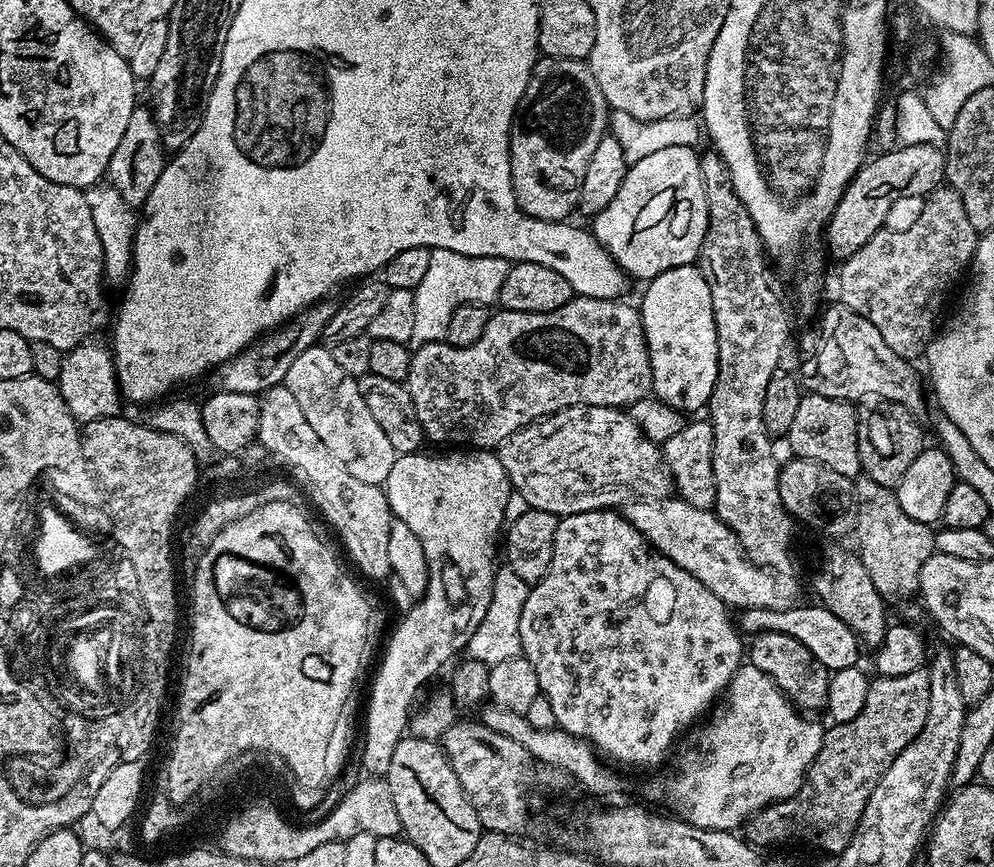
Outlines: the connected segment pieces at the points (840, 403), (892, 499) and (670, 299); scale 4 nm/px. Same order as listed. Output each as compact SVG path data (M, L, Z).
M809 391L801 395L794 422L788 431L794 457L812 459L828 466L835 473L856 478L861 475L858 454L858 412L849 401L826 398L822 394Z
M861 475L854 485L855 547L862 566L866 566L870 579L874 581L874 590L878 590L878 594L888 602L904 600L907 596L915 597L920 590L922 566L926 566L926 558L936 551L933 525L914 522L914 518L910 518L903 512L902 506L898 506L895 491L874 482L869 476Z
M687 264L666 270L647 281L644 297L638 300L642 326L650 354L652 392L655 399L666 406L677 408L682 414L696 414L707 405L718 378L718 334L714 322L714 306L710 302L710 286L699 267Z

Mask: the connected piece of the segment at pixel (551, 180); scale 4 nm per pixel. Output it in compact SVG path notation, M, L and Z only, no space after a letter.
M537 59L532 67L530 82L524 91L512 119L508 137L508 157L512 189L518 206L528 216L539 220L563 221L580 203L582 178L586 165L590 163L595 147L607 133L610 109L605 95L598 90L598 82L583 60Z

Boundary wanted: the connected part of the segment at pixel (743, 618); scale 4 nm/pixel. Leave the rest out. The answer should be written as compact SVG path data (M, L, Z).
M818 602L799 604L784 611L766 610L764 607L743 609L736 620L737 629L746 636L772 632L787 634L806 646L830 672L855 667L858 663L860 643L853 631L840 618L835 617Z

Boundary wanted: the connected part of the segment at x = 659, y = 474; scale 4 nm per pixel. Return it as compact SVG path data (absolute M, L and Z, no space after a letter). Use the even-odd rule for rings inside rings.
M585 404L564 408L561 412L556 412L552 416L545 416L544 419L537 420L536 423L528 424L522 430L518 430L509 440L504 441L504 443L500 445L498 455L514 491L518 494L522 494L522 497L526 498L526 502L530 508L546 510L550 514L559 517L569 516L570 514L582 514L590 510L602 510L603 508L612 510L617 506L623 506L627 504L628 501L637 498L641 500L663 500L674 488L672 475L668 473L668 468L664 464L664 453L661 445L654 443L650 438L646 438L646 434L636 425L632 415L622 408L586 406Z

